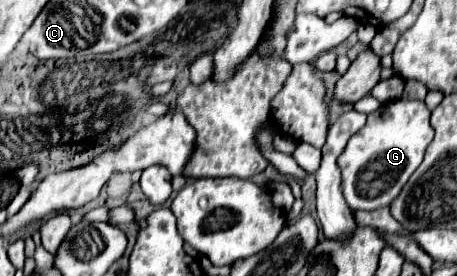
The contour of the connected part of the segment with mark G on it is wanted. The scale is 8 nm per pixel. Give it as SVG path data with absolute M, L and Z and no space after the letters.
M394 100L368 114L368 122L346 144L338 158L342 170L342 194L352 210L374 210L388 206L414 170L420 166L434 138L430 112L420 100Z

